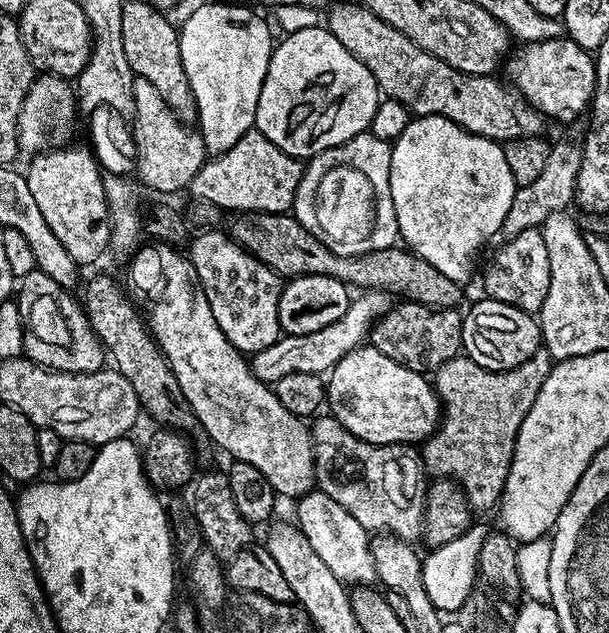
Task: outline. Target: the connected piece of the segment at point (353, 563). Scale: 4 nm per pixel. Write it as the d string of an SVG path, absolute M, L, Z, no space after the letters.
M313 490L295 501L295 523L306 534L306 542L314 546L318 558L330 566L330 571L339 580L343 580L348 586L372 586L377 583L376 571L374 570L374 558L372 557L372 545L370 533L334 498L330 498L324 492Z

